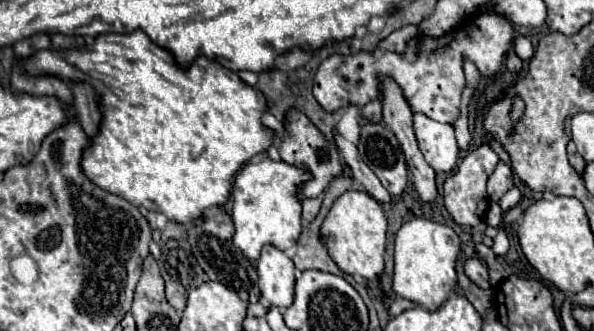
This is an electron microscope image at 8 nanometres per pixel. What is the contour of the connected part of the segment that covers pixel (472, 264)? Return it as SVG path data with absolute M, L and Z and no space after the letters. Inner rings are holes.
M477 256L467 258L465 264L463 264L463 270L465 270L465 274L467 274L467 276L477 284L477 286L481 286L481 288L489 288L487 266L483 264L481 258L477 258Z

